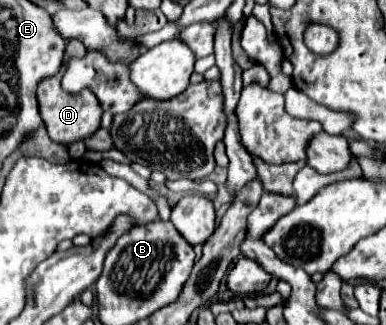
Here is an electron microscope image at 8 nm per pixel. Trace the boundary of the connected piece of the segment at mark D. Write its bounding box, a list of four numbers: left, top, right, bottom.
[37,39,103,145]

